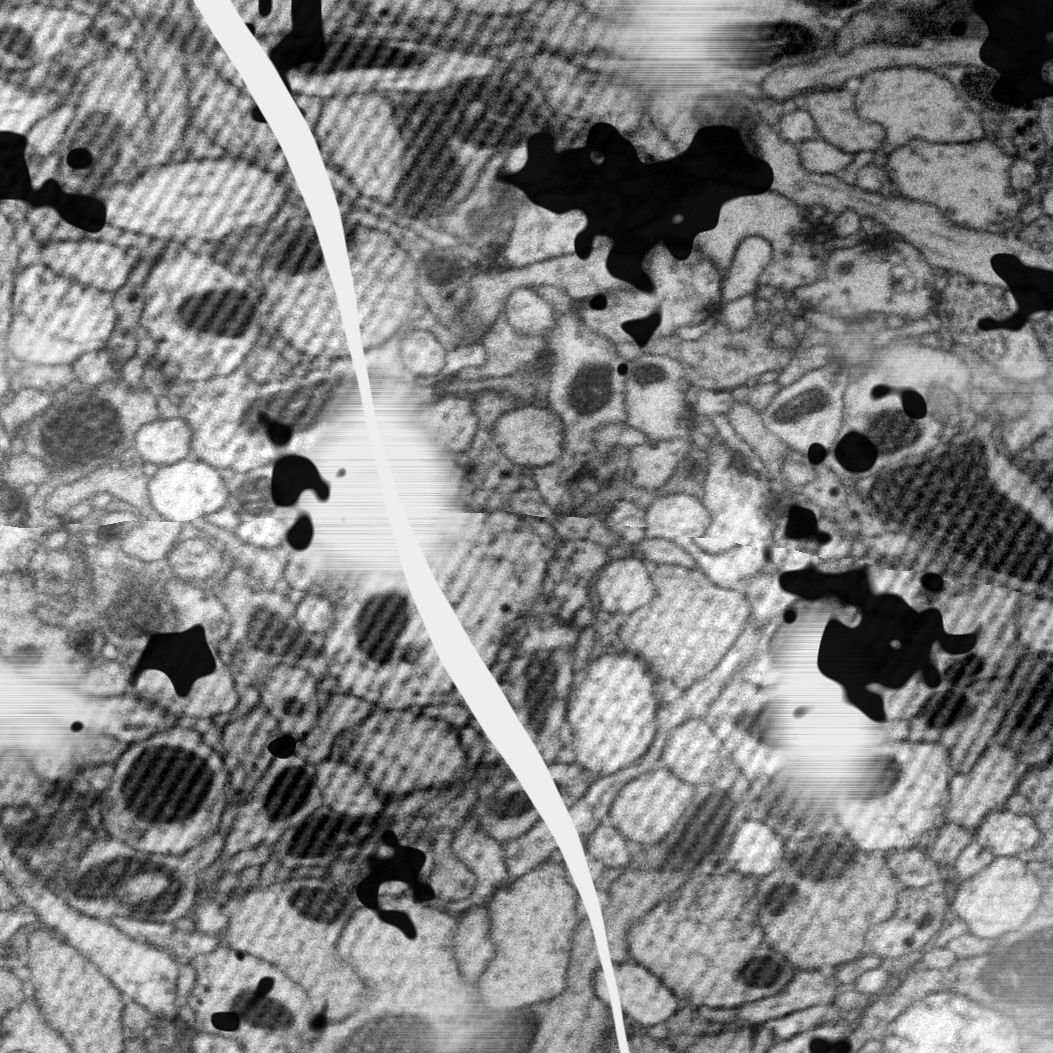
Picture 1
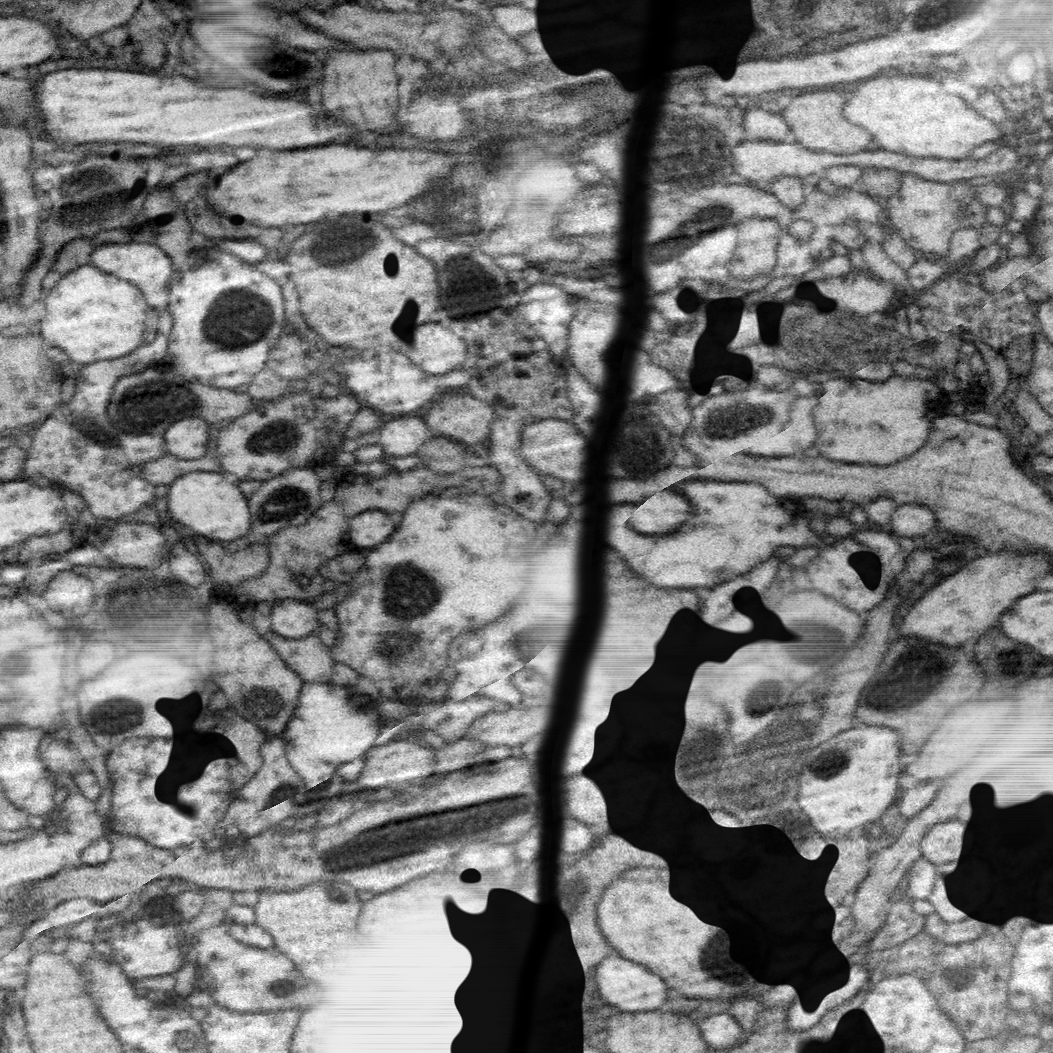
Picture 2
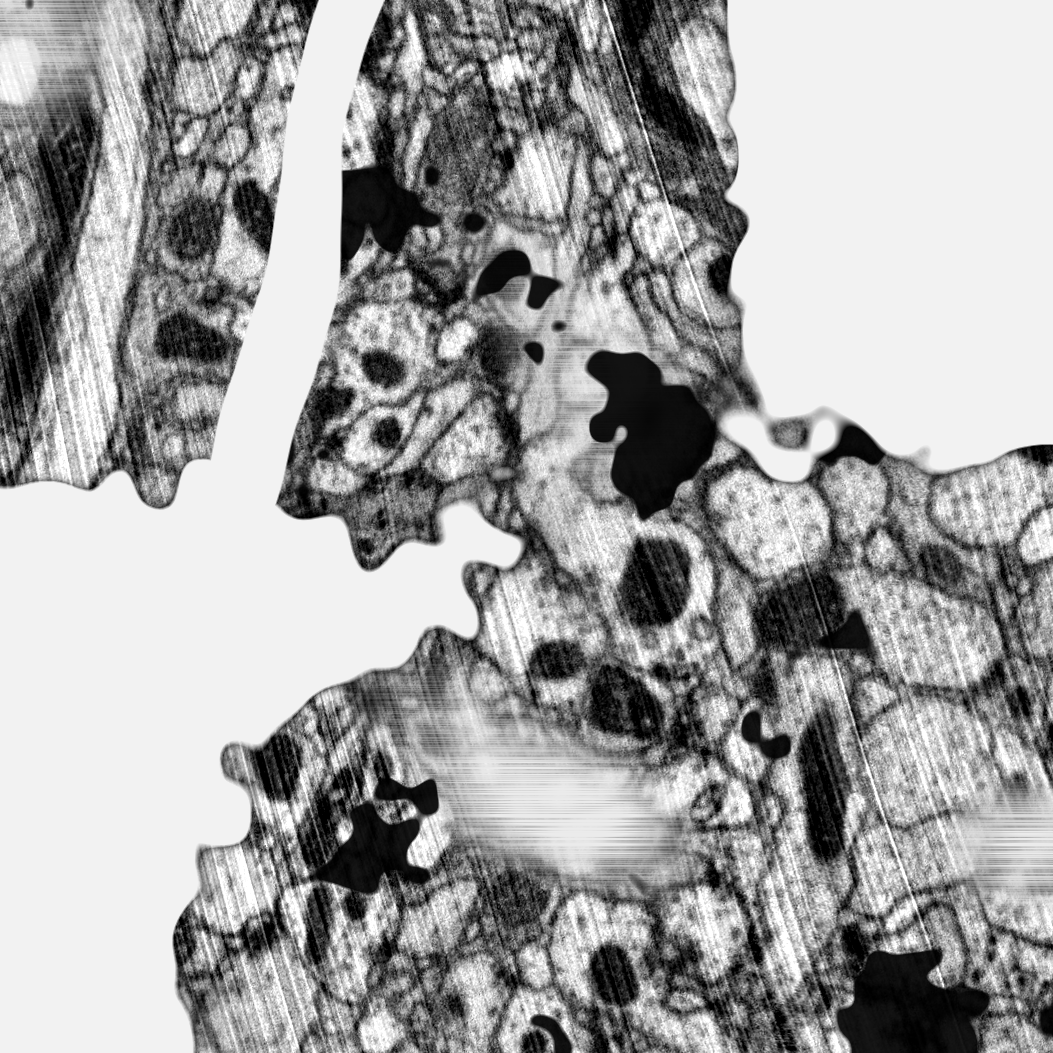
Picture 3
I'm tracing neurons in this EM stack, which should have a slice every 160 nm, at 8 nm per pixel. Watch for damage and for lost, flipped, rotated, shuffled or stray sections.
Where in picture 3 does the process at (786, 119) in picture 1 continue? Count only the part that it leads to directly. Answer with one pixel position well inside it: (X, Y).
(194, 135)

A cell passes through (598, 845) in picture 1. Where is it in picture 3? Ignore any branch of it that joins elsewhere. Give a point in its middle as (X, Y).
(882, 552)

